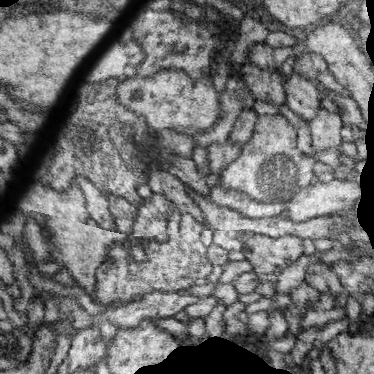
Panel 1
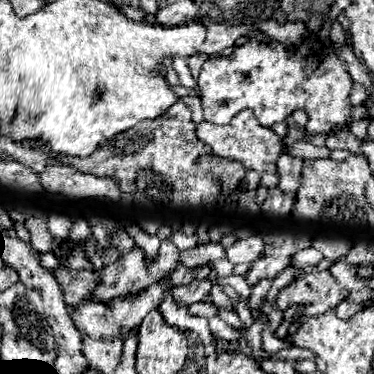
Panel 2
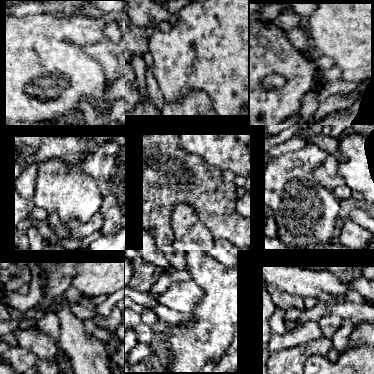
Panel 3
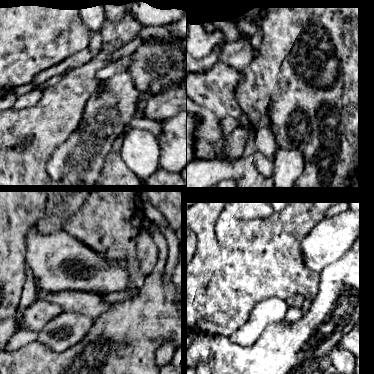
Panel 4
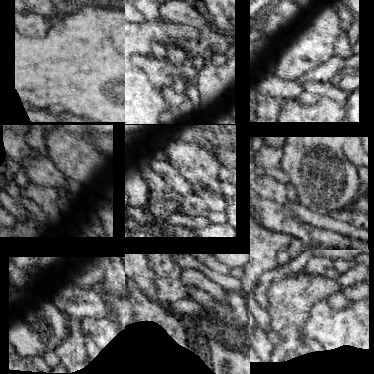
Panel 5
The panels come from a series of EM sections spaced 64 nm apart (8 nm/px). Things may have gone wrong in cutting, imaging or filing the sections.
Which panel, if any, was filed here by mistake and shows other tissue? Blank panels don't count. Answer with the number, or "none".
4

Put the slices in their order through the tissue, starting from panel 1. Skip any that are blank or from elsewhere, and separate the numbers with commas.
1, 2, 5, 3

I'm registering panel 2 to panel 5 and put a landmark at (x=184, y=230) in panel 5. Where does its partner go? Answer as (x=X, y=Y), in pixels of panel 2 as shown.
(x=206, y=251)

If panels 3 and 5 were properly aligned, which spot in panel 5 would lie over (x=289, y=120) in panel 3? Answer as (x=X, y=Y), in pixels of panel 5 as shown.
(x=323, y=71)

